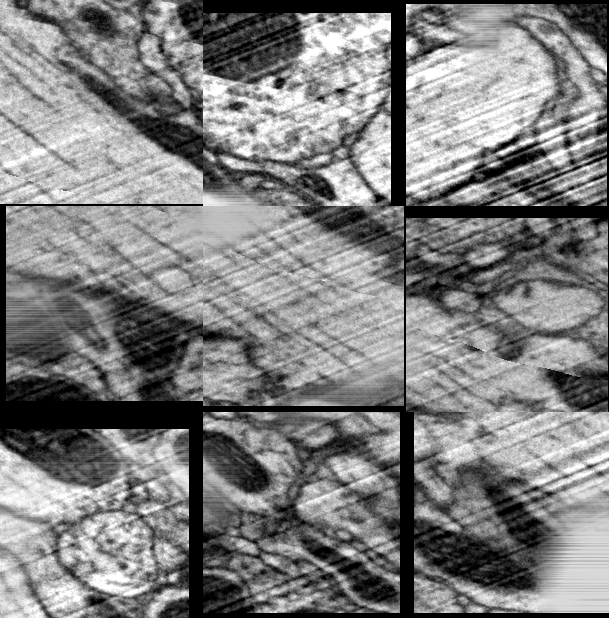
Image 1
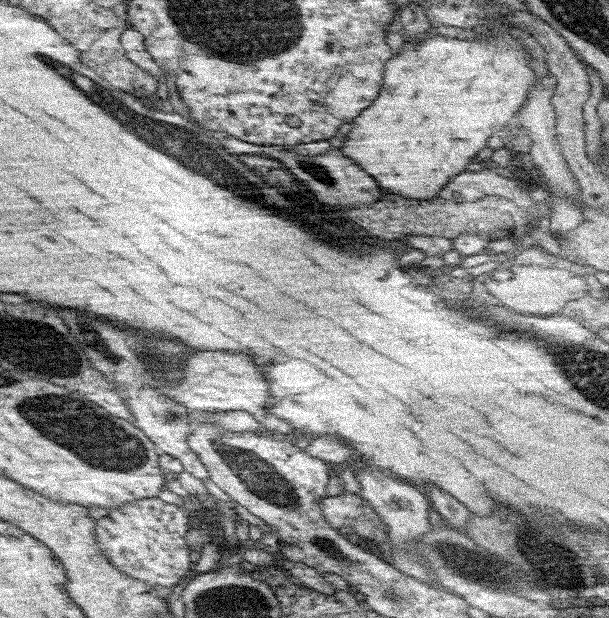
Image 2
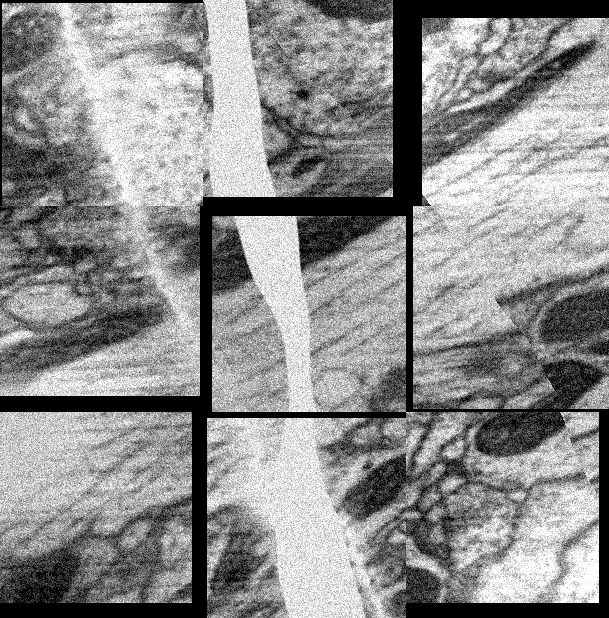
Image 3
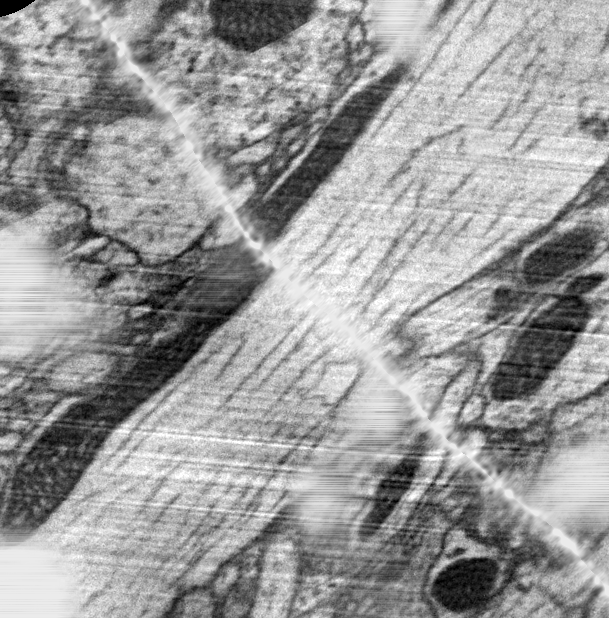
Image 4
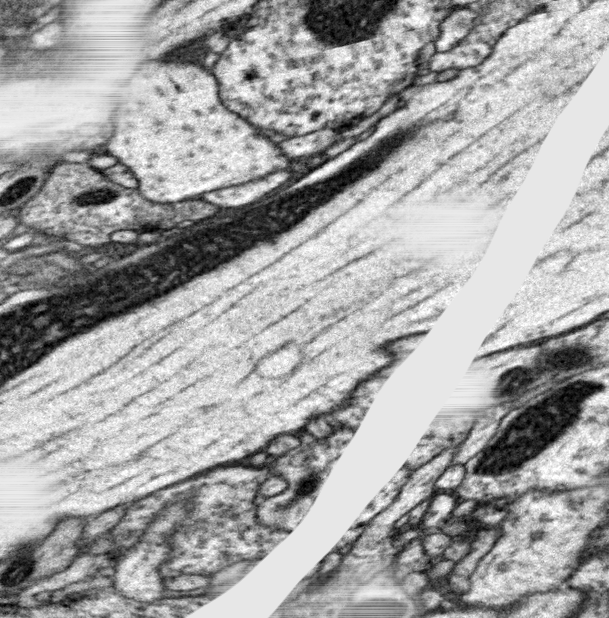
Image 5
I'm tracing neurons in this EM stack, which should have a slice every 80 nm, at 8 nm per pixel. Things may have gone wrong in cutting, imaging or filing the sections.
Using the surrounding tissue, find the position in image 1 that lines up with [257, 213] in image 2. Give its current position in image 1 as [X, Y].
[271, 212]

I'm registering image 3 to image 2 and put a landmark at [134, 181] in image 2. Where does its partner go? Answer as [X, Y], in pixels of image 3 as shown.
[500, 168]

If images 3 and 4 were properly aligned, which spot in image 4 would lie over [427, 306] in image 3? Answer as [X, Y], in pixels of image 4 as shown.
[389, 270]

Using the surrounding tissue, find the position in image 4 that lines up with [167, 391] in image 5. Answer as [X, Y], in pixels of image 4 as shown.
[226, 445]

